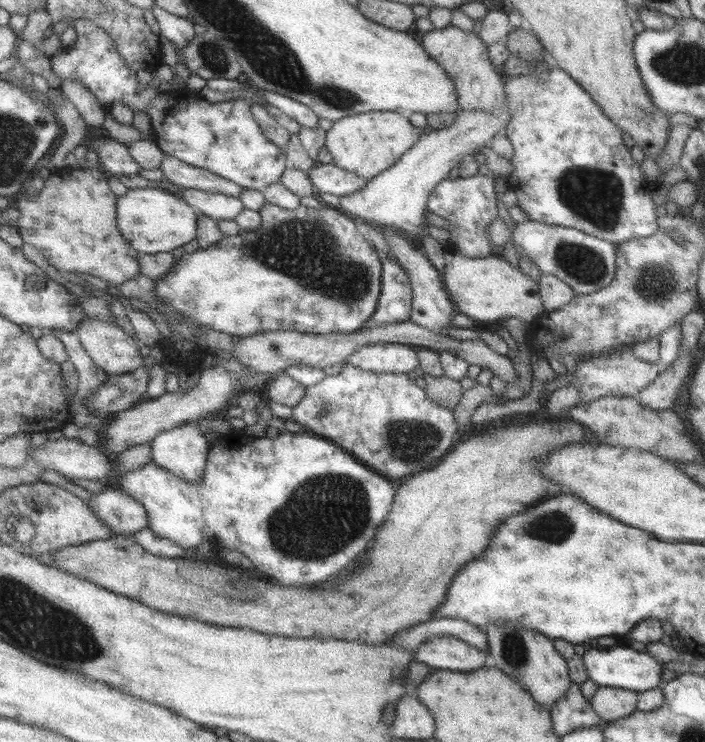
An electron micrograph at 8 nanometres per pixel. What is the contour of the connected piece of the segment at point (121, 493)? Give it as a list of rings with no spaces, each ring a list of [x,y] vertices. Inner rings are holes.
[[[106,488],[88,500],[92,510],[120,535],[135,535],[151,526],[147,506],[126,490]]]

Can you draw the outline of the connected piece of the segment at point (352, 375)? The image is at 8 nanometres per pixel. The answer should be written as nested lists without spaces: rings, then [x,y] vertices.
[[[347,363],[341,373],[307,387],[307,397],[294,408],[292,418],[352,451],[378,473],[393,478],[434,466],[461,433],[453,411],[438,406],[407,374],[376,374],[352,363]]]

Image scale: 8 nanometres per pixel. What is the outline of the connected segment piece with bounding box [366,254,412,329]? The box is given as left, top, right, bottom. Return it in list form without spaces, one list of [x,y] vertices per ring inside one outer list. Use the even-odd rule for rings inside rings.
[[[384,255],[382,294],[375,316],[366,329],[409,321],[412,312],[411,278],[396,260]]]

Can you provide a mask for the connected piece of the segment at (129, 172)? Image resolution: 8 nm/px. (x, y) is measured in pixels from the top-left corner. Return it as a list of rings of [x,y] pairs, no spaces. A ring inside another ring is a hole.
[[[110,136],[93,139],[91,146],[99,155],[99,166],[112,176],[126,175],[132,178],[143,168],[130,152],[129,146]]]

